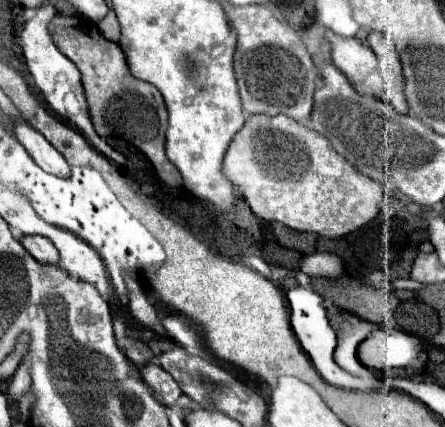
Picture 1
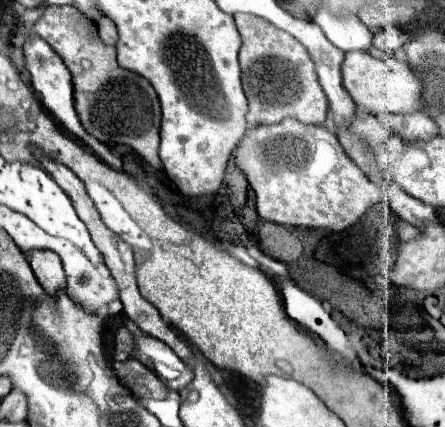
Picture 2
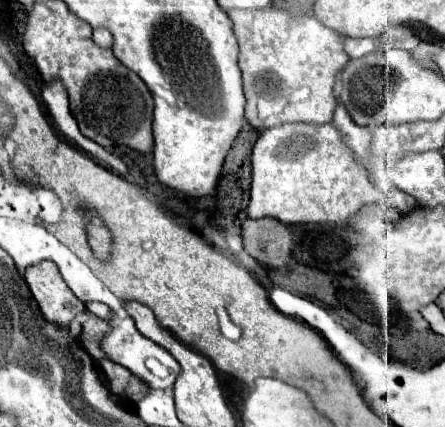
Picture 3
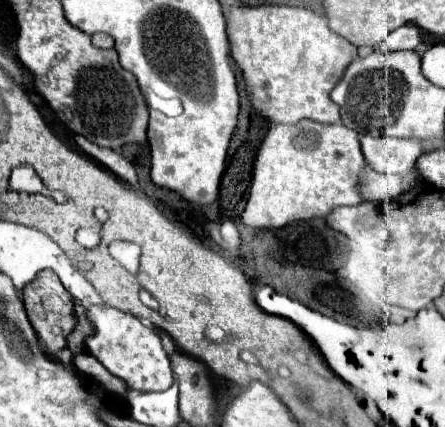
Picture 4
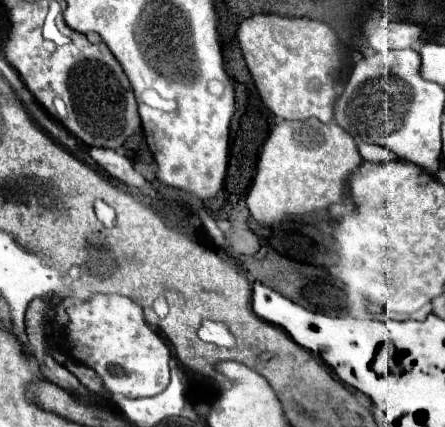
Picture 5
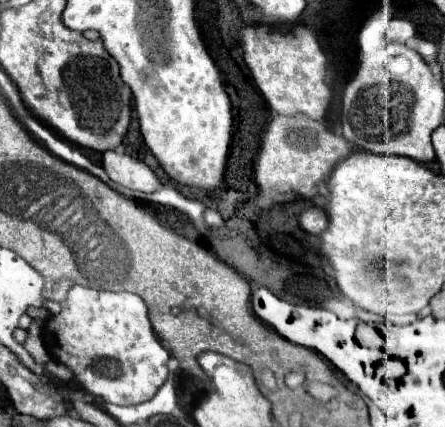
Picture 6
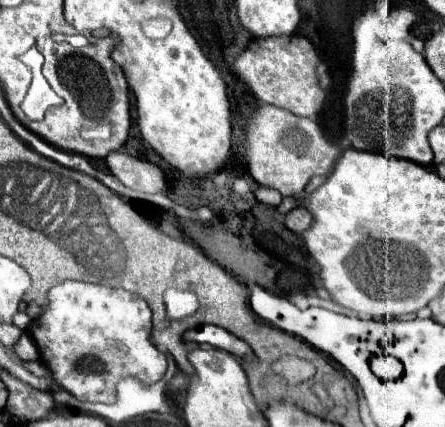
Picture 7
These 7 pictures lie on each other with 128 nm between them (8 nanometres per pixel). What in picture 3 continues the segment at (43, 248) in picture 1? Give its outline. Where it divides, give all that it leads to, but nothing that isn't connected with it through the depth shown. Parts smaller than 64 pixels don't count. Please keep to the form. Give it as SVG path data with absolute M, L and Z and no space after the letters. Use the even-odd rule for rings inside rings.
M50 260L34 264L26 270L24 280L36 298L44 320L68 332L70 322L76 318L76 314L84 312L84 304L66 286L58 272L58 266Z

